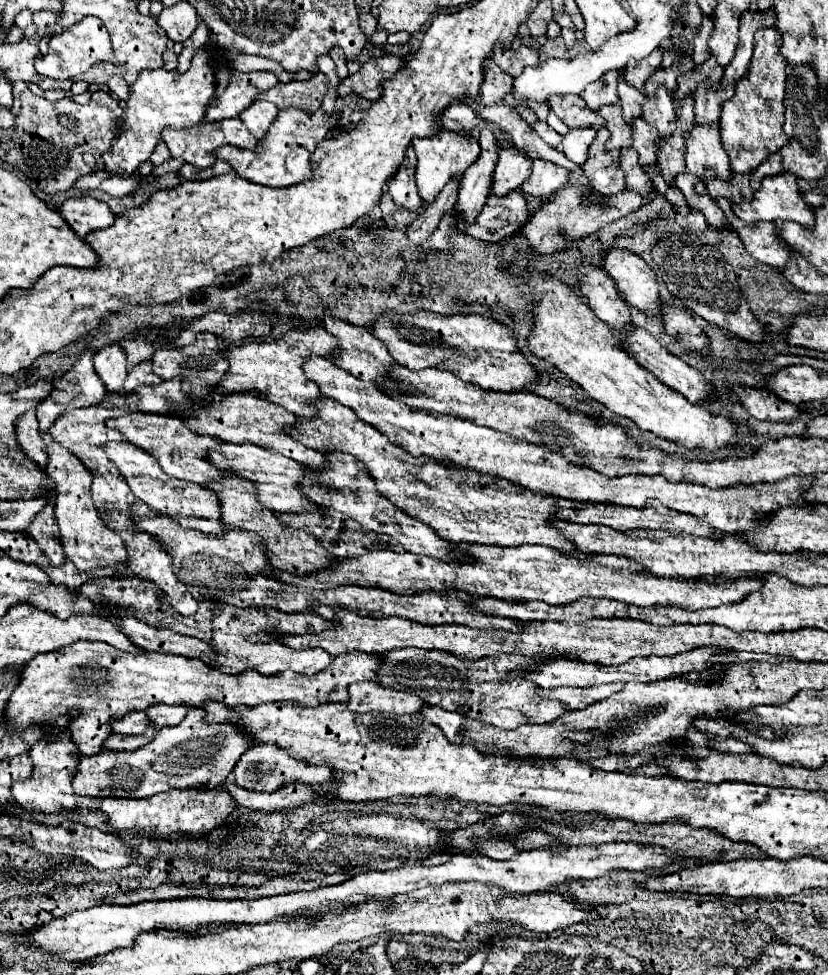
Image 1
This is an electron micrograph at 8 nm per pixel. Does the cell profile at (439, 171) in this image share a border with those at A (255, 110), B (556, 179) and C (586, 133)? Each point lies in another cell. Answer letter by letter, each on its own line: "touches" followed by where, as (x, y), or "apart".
A: apart
B: apart
C: apart

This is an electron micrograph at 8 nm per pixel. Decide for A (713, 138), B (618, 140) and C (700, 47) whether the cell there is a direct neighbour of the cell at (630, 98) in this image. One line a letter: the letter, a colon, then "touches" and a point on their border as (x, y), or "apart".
A: apart
B: touches (622, 114)
C: apart

